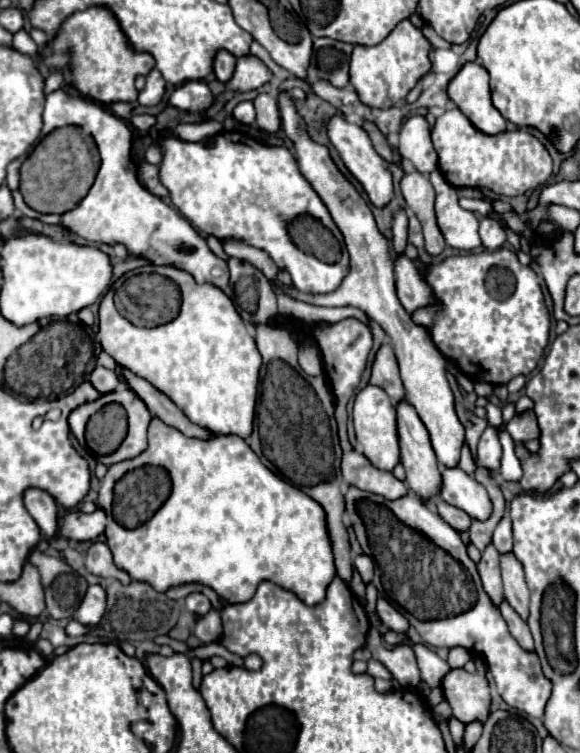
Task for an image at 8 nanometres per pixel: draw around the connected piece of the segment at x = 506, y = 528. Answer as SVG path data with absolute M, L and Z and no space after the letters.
M504 515L494 531L494 537L492 537L492 543L494 547L500 551L500 553L508 553L512 551L512 527L510 527L510 519L508 515Z

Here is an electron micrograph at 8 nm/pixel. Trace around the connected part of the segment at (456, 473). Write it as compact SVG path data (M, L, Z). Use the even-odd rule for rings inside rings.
M442 467L440 475L442 475L440 497L446 503L466 511L472 519L490 517L492 511L490 497L476 479L466 475L460 467Z

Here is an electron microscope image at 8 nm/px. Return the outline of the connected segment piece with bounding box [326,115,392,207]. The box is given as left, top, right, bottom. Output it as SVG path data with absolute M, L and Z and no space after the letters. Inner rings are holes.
M334 115L328 119L326 123L326 131L328 131L328 137L332 141L332 145L336 147L336 151L340 153L344 165L348 167L348 171L364 185L370 201L376 205L376 207L382 207L386 205L390 199L392 199L392 175L386 167L386 161L374 151L372 143L370 143L370 137L368 133L364 131L364 127L360 125L352 125L348 123L342 115Z

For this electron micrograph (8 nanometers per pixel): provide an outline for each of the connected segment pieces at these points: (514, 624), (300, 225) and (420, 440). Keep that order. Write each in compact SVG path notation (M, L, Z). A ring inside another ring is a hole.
M506 599L502 601L500 611L502 611L502 617L506 619L508 629L510 629L510 633L514 635L514 639L518 639L518 643L520 643L524 649L530 649L530 651L532 651L532 649L534 649L534 641L532 641L528 623L512 609L512 605L510 605Z
M223 131L214 135L212 141L212 145L206 145L204 141L192 143L182 141L176 135L160 139L162 161L158 165L158 177L170 191L172 205L204 235L214 235L220 241L242 241L266 251L280 269L290 273L298 291L320 295L338 289L350 269L348 255L344 251L340 259L336 237L318 221L332 219L318 193L300 173L292 151L288 147L262 145L236 131ZM288 233L296 245L290 241Z
M406 397L398 401L394 409L396 409L396 419L398 419L398 439L400 439L400 453L402 453L400 461L406 469L406 485L414 493L418 493L422 499L434 499L438 495L438 461L432 449L426 425L422 423L416 409L410 405Z

